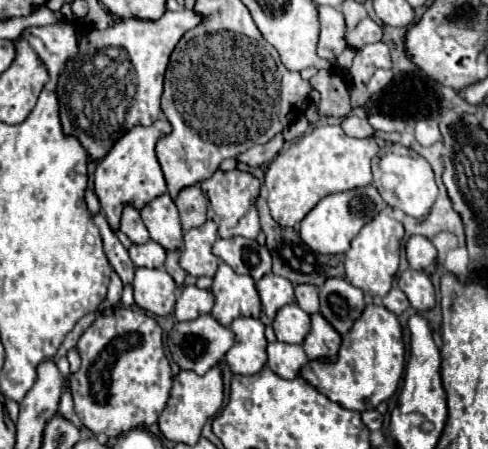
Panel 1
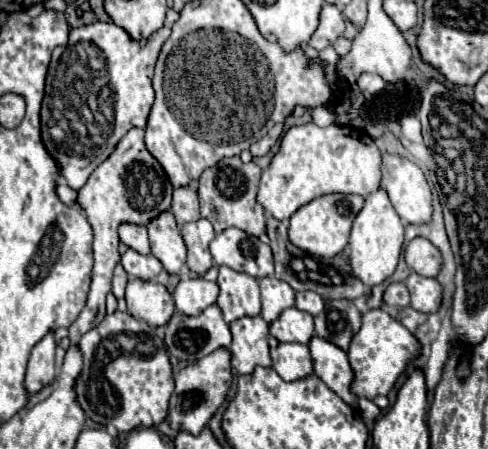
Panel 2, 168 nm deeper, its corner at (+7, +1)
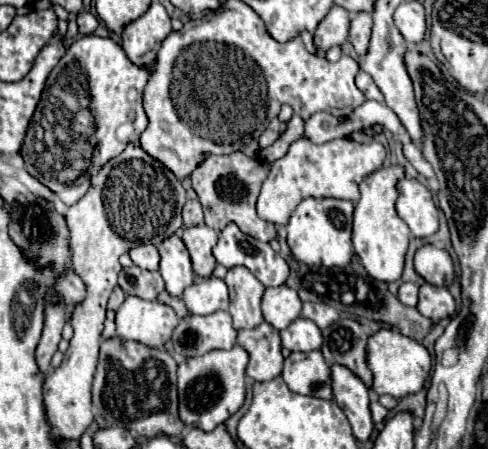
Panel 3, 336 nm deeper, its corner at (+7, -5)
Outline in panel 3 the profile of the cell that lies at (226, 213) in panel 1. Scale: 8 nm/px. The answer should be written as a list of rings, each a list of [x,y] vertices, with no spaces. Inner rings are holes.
[[[232,152],[224,156],[208,154],[190,174],[192,188],[198,194],[200,204],[204,206],[206,226],[210,226],[214,232],[220,232],[228,222],[236,222],[244,234],[260,242],[270,242],[272,238],[276,238],[276,228],[256,214],[256,198],[266,176],[268,164],[258,158],[248,158],[244,152]]]

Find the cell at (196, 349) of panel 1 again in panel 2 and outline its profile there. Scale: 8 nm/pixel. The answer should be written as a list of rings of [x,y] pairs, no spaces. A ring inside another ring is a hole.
[[[208,306],[200,316],[182,316],[182,314],[174,314],[170,318],[170,322],[166,324],[166,348],[172,356],[176,356],[178,360],[184,362],[198,362],[200,358],[208,356],[210,352],[218,350],[218,348],[228,348],[232,342],[230,336],[230,328],[228,324],[222,320],[220,308],[218,306]]]

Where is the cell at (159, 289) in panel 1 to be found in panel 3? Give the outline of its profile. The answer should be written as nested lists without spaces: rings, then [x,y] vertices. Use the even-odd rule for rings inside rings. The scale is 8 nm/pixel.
[[[128,296],[116,312],[116,338],[134,340],[150,348],[162,348],[176,326],[178,316],[174,310],[156,300]]]

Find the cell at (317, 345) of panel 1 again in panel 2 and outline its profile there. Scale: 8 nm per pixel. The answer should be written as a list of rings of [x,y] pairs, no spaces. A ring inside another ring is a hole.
[[[314,336],[308,344],[312,354],[314,372],[322,378],[322,382],[334,390],[344,402],[354,406],[356,396],[348,394],[348,382],[352,382],[352,368],[348,366],[348,356],[336,344]]]

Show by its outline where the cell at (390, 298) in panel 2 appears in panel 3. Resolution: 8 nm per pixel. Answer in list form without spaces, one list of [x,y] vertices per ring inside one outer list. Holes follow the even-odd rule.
[[[412,282],[402,284],[398,290],[398,298],[406,306],[416,306],[418,304],[418,284],[412,284]]]

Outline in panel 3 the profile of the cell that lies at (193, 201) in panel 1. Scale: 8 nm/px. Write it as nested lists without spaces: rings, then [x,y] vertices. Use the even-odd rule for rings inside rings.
[[[188,200],[184,204],[184,210],[182,210],[182,218],[184,218],[184,226],[198,226],[204,222],[204,216],[202,216],[202,206],[198,200]]]

